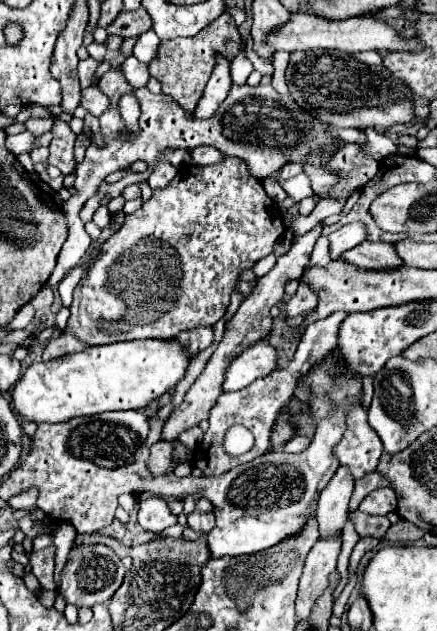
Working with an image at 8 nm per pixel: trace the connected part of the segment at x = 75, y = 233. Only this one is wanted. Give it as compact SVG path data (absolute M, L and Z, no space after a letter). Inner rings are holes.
M111 68L99 80L97 86L111 100L111 108L99 118L101 132L103 132L107 146L105 148L89 146L85 152L85 160L75 170L77 194L71 196L61 206L61 212L67 218L69 234L58 254L57 264L47 281L47 285L51 287L56 287L63 280L91 245L91 238L85 231L84 224L79 218L79 212L85 206L85 202L91 196L95 196L99 184L103 182L103 178L107 174L125 170L135 160L145 160L149 164L155 164L159 154L165 148L191 150L197 146L215 146L225 156L241 156L241 160L245 160L249 164L249 170L253 172L253 176L263 180L263 178L269 178L275 172L279 172L289 162L305 164L305 156L309 156L311 152L337 148L337 140L339 140L337 136L333 138L333 130L329 128L327 122L317 120L311 112L305 112L291 96L281 96L271 84L259 84L255 88L251 88L247 84L243 84L243 86L233 84L225 102L207 120L199 120L193 114L187 114L179 104L175 104L171 100L171 96L151 94L147 88L139 88L139 90L129 88L129 84L125 84L125 80L121 80L121 72L117 72L117 68ZM127 92L133 92L141 104L141 116L139 116L141 132L139 132L139 136L133 136L133 138L129 138L131 134L125 130L125 124L117 110L119 98ZM243 122L245 122L245 130L237 130L243 126ZM333 140L335 140L335 146L333 146Z

